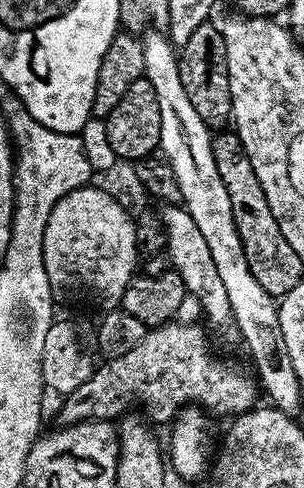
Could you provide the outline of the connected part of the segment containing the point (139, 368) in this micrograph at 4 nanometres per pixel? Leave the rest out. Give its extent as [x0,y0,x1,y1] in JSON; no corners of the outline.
[60,319,258,426]

